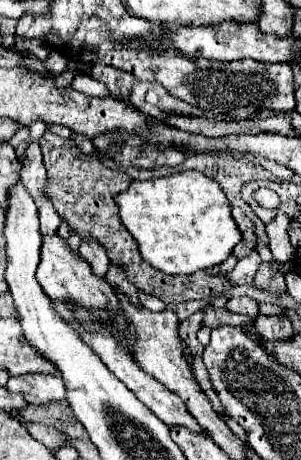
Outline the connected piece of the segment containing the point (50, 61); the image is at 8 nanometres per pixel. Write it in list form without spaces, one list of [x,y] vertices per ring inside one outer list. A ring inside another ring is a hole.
[[[49,45],[49,57],[47,57],[47,61],[45,61],[45,67],[47,67],[49,71],[53,71],[55,75],[63,73],[63,67],[65,67],[63,53],[55,53],[55,49],[51,49],[51,45]]]

